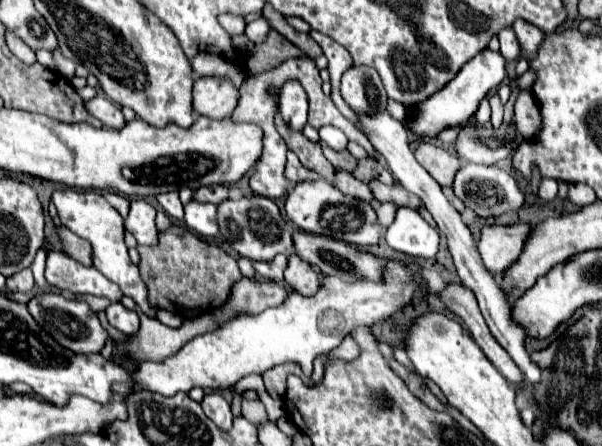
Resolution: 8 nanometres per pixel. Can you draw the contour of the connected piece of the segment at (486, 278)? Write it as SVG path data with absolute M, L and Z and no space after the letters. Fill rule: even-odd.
M377 110L375 114L357 114L357 120L359 120L363 132L367 134L369 142L375 146L375 150L381 152L381 154L387 158L387 164L389 164L391 172L395 174L397 182L399 182L405 190L417 194L417 196L423 200L425 208L427 208L427 210L431 212L431 216L435 218L435 222L437 222L441 234L447 236L447 244L449 244L449 250L451 250L451 254L453 254L453 262L455 262L457 274L459 274L461 282L467 284L467 286L475 292L477 302L479 302L479 308L481 308L481 314L483 314L483 318L485 318L485 322L487 322L491 334L495 336L495 340L509 352L509 356L517 362L519 370L525 374L525 378L527 378L529 382L533 382L533 384L539 382L541 370L529 360L529 354L527 354L527 350L525 350L525 330L523 330L517 322L513 322L513 318L511 318L511 304L513 304L513 302L511 302L509 296L499 288L495 276L485 270L481 258L477 256L475 240L473 240L469 228L463 224L461 214L449 204L449 200L447 200L447 198L443 196L443 192L441 192L441 186L437 186L437 182L431 178L431 174L415 160L415 156L413 156L413 152L411 152L411 148L409 148L407 130L405 130L403 122L397 122L397 120L391 118L385 110Z

